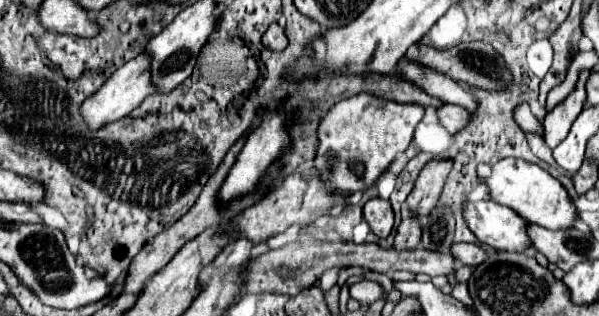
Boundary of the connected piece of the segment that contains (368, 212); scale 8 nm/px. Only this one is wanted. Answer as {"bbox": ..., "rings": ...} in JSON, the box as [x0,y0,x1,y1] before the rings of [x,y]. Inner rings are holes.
{"bbox":[363,198,393,238],"rings":[[[373,198],[363,206],[363,218],[377,238],[387,238],[393,228],[393,208],[387,200]]]}

